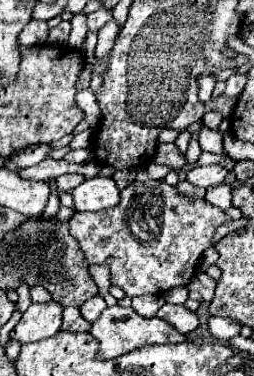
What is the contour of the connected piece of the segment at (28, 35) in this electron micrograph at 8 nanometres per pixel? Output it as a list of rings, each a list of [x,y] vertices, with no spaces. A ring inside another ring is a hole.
[[[31,21],[23,31],[21,31],[21,43],[25,47],[33,47],[33,45],[39,45],[39,43],[45,43],[47,41],[47,33],[49,33],[49,25],[47,21]]]

